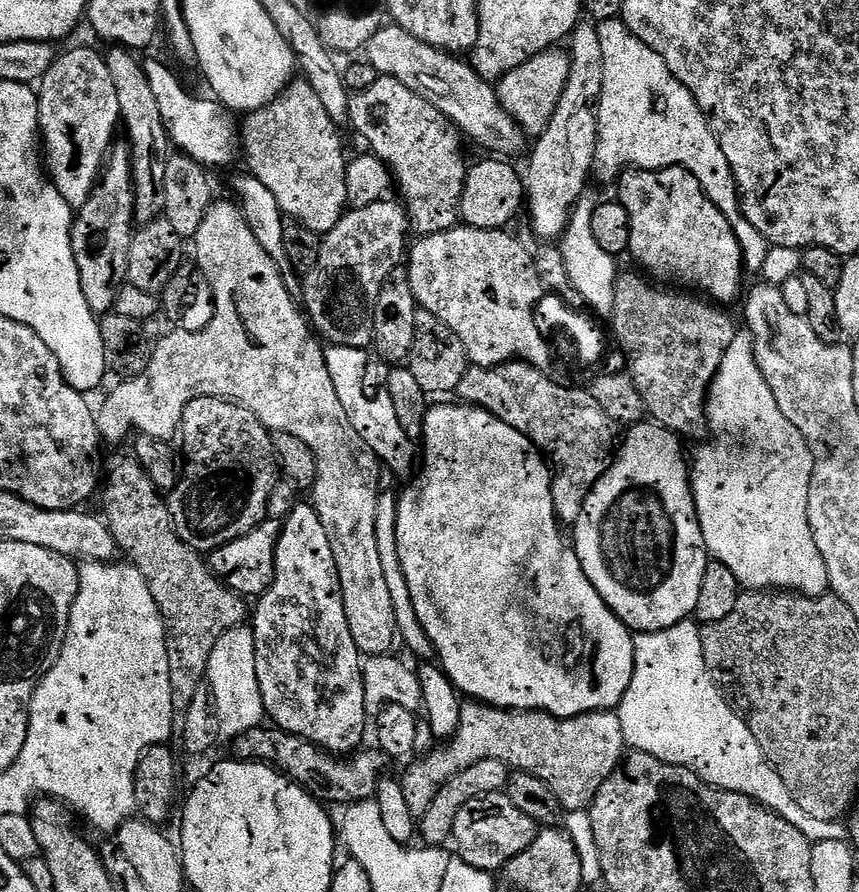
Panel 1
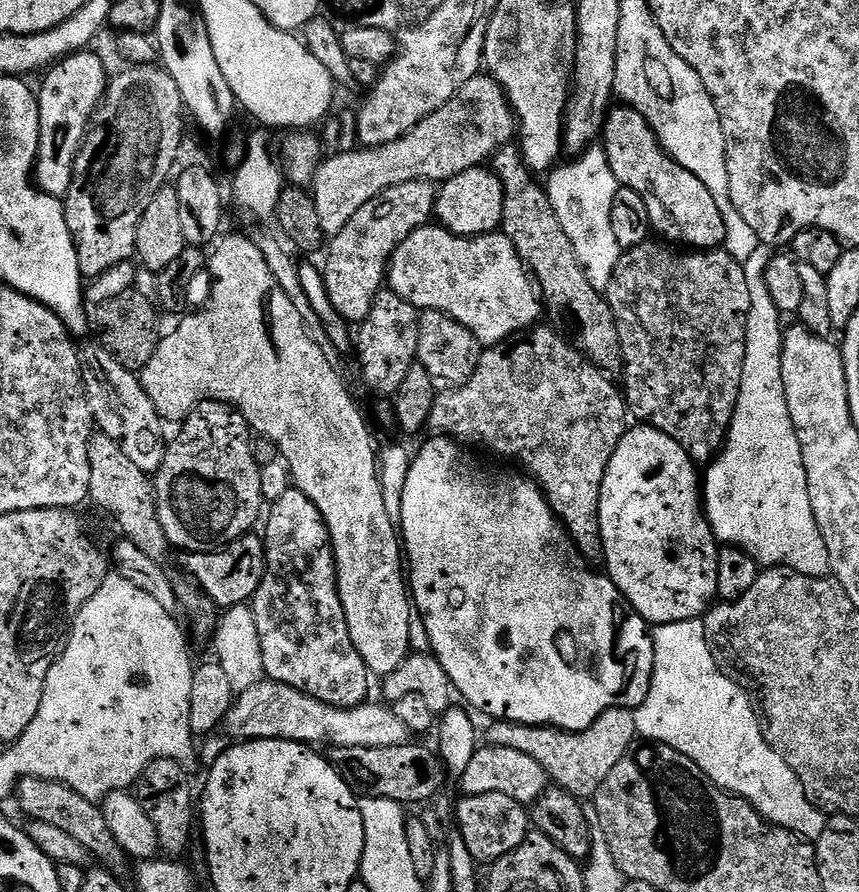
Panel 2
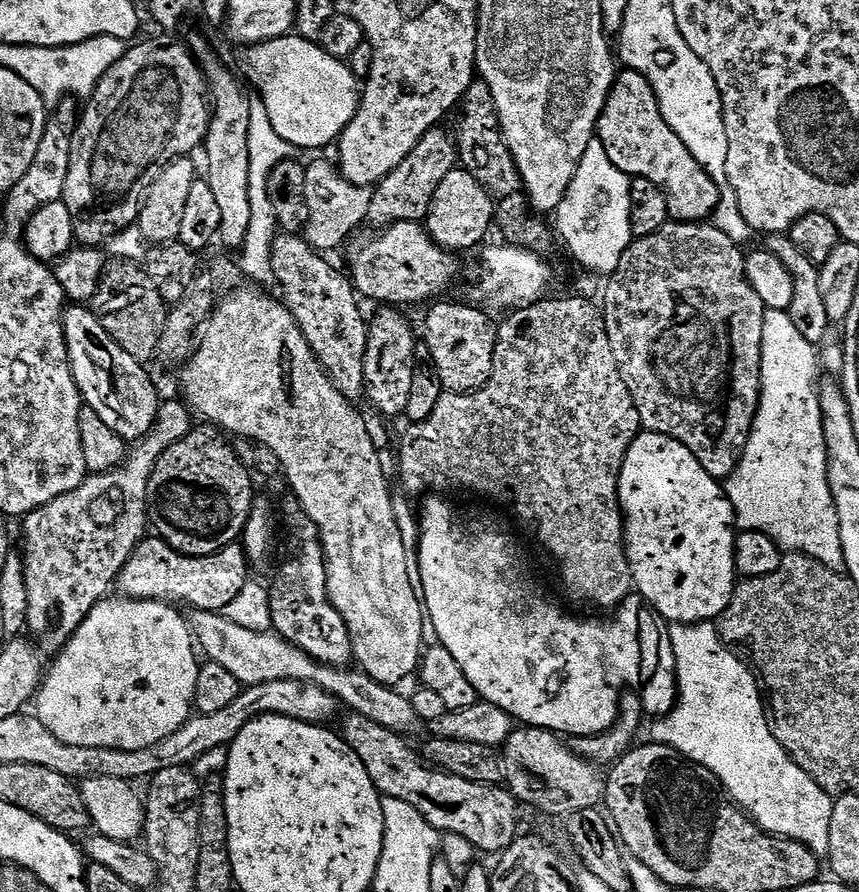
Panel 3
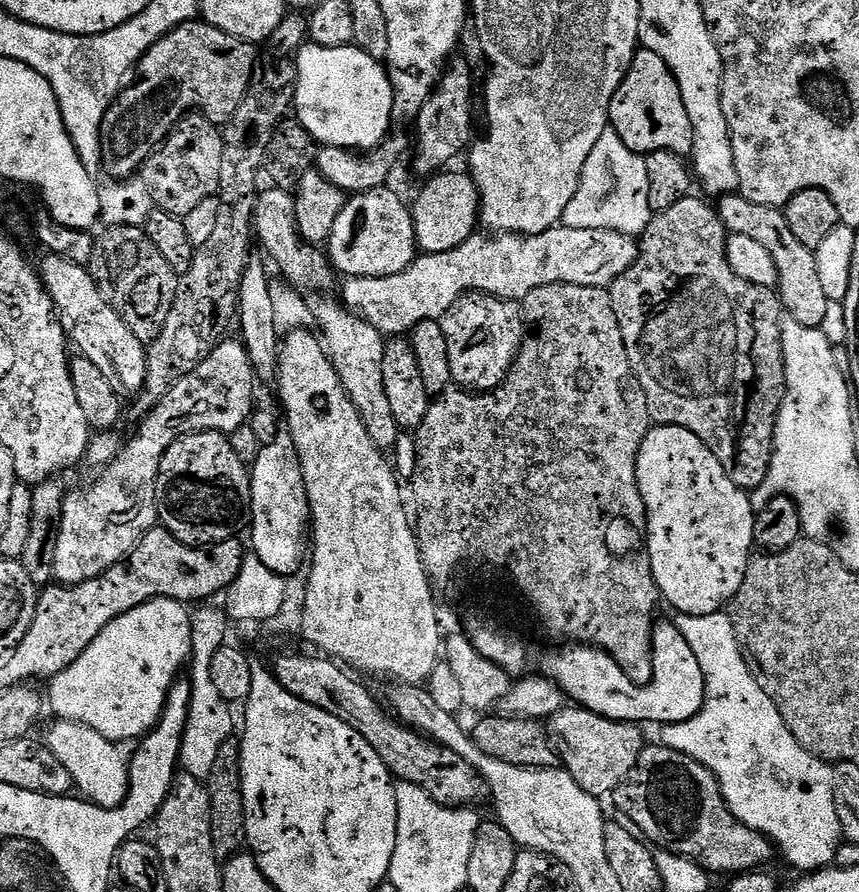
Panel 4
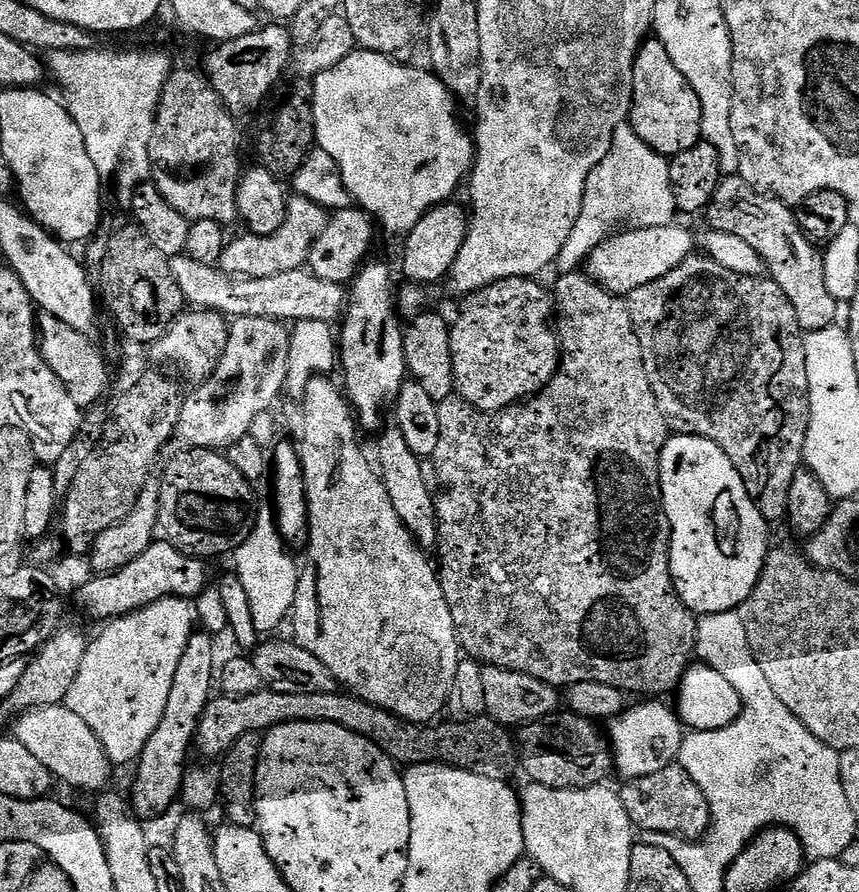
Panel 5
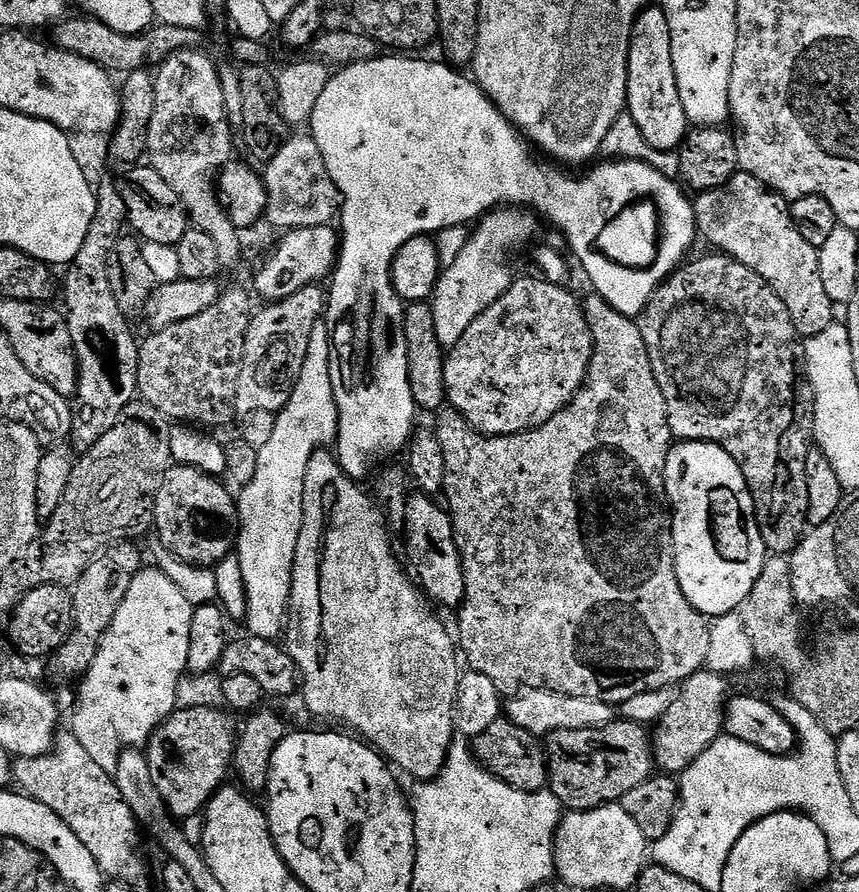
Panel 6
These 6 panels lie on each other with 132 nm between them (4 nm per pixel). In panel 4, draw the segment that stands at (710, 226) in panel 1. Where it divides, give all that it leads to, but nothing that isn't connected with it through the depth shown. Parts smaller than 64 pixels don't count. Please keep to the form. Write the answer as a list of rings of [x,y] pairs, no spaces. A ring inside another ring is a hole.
[[[647,50],[637,51],[620,91],[612,99],[610,124],[624,145],[637,154],[656,152],[684,158],[692,151],[694,130],[690,126],[690,114],[686,114],[678,82],[668,67]]]

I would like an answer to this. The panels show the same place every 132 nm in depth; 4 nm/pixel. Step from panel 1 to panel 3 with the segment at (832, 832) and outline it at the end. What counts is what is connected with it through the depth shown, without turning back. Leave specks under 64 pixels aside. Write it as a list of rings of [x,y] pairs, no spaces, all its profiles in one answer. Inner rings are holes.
[[[715,623],[672,624],[669,629],[666,639],[672,643],[676,659],[678,695],[667,717],[655,721],[651,739],[657,744],[672,746],[677,743],[672,732],[689,732],[686,749],[688,759],[715,777],[718,784],[720,779],[719,787],[755,820],[763,832],[769,832],[772,836],[784,836],[787,840],[797,840],[817,854],[827,853],[833,797],[822,791],[818,782],[814,782],[814,778],[810,778],[802,766],[794,763],[778,738],[774,738],[772,725],[766,715],[766,704],[753,669],[745,661],[744,665],[732,653],[733,649],[720,639]]]

